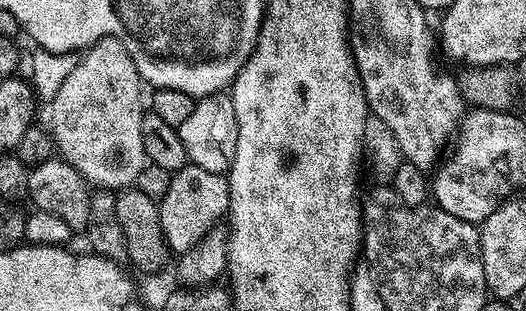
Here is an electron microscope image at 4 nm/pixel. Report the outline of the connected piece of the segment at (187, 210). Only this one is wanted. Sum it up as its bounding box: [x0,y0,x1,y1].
[158,164,230,256]

